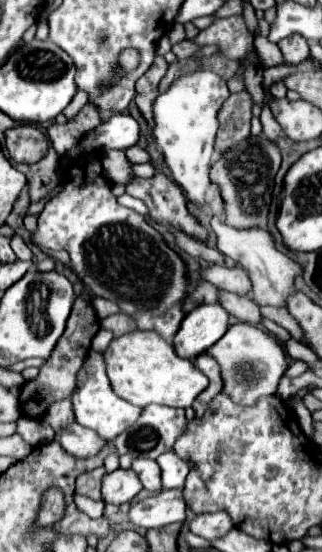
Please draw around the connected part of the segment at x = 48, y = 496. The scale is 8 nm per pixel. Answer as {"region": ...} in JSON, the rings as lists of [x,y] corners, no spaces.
{"region":[[[50,488],[42,496],[42,506],[38,512],[38,520],[34,520],[34,524],[40,528],[50,528],[64,518],[64,510],[66,510],[66,502],[64,502],[62,490]]]}

